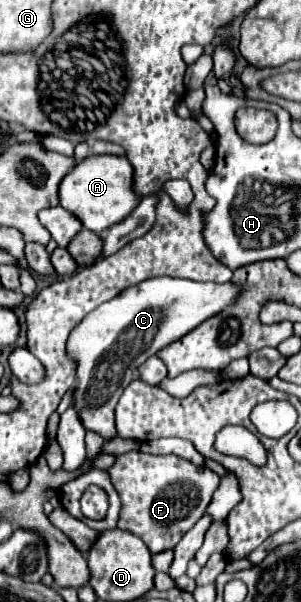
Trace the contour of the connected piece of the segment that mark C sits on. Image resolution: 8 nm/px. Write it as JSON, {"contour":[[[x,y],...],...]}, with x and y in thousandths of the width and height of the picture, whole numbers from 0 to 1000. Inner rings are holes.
{"contour":[[[505,460],[458,473],[439,473],[412,480],[379,497],[352,500],[306,520],[292,520],[266,540],[246,543],[246,550],[226,560],[219,586],[252,603],[252,640],[239,650],[239,676],[259,683],[259,693],[286,716],[326,719],[339,729],[365,733],[385,719],[385,699],[379,699],[379,679],[425,643],[425,636],[458,623],[458,610],[498,593],[518,590],[525,580],[578,570],[585,563],[611,560],[625,550],[658,543],[671,533],[698,530],[791,493],[791,477],[771,470],[645,470],[631,463],[578,463],[578,460]]]}

